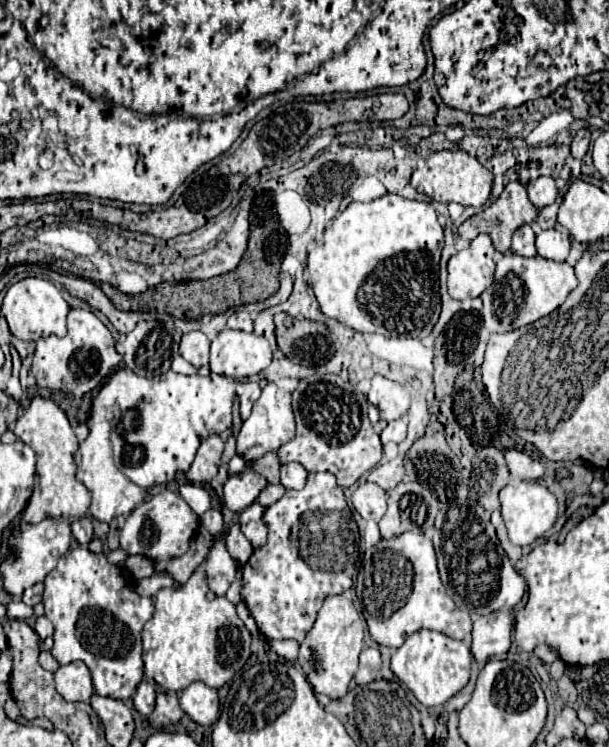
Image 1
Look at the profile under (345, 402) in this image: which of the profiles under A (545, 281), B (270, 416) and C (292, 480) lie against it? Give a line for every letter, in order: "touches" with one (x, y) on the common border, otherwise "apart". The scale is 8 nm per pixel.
A: apart
B: touches (294, 423)
C: touches (297, 462)

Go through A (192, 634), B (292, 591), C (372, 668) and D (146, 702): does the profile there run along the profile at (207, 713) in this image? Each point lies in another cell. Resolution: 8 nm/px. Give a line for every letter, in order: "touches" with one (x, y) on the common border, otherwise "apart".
A: touches (198, 681)
B: apart
C: apart
D: apart

